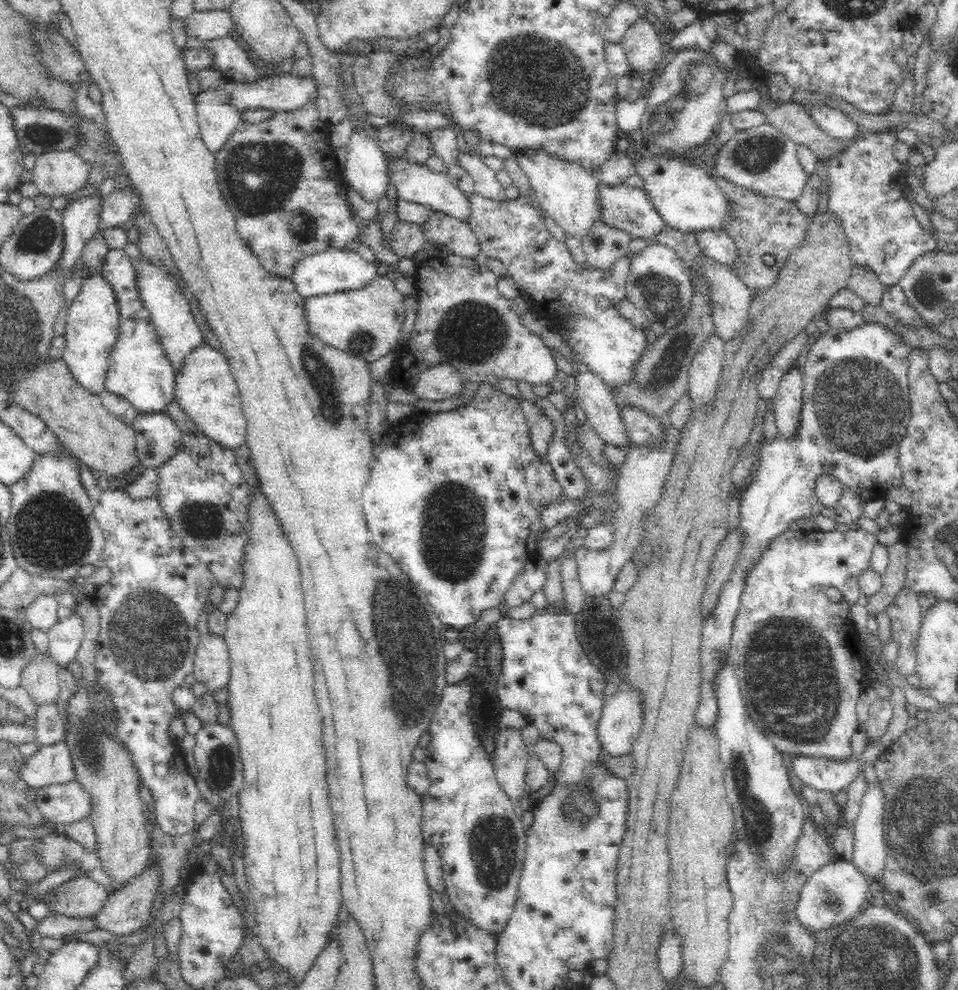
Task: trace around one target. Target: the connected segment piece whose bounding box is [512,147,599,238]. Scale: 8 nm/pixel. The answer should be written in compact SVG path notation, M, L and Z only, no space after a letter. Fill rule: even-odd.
M522 147L512 150L512 157L526 174L531 192L536 198L542 212L556 221L566 234L581 238L583 232L599 220L597 203L597 184L592 170L584 169L577 162L566 158L558 158L544 147Z

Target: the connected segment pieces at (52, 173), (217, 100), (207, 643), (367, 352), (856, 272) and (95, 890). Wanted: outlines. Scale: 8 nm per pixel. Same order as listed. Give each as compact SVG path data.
M51 150L36 155L33 182L46 197L70 196L86 186L91 165L73 150Z
M221 88L212 92L201 90L194 101L201 139L206 148L215 154L229 141L241 113L227 103Z
M204 633L200 635L193 674L207 690L226 687L230 678L230 653L224 635Z
M378 275L366 288L360 290L338 291L335 293L318 295L306 300L306 321L310 321L313 330L322 341L353 354L372 363L386 356L392 346L399 344L400 330L406 320L405 296L395 287L393 281L385 275Z
M856 264L851 266L847 287L870 305L879 304L885 289L885 286L878 279L878 275L872 269Z
M81 874L62 883L56 896L42 898L64 917L98 917L108 901L109 893L104 886L92 880L88 874Z

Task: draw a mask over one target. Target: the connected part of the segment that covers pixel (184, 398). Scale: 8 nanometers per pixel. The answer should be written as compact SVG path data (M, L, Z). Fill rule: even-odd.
M203 342L195 346L175 370L175 401L191 418L197 431L227 449L237 449L246 442L247 423L238 386L230 373L226 355Z

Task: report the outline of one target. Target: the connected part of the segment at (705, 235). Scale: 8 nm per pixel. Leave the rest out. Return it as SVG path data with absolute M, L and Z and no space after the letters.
M721 228L706 229L694 233L695 241L702 255L728 265L731 268L736 249L732 239Z

